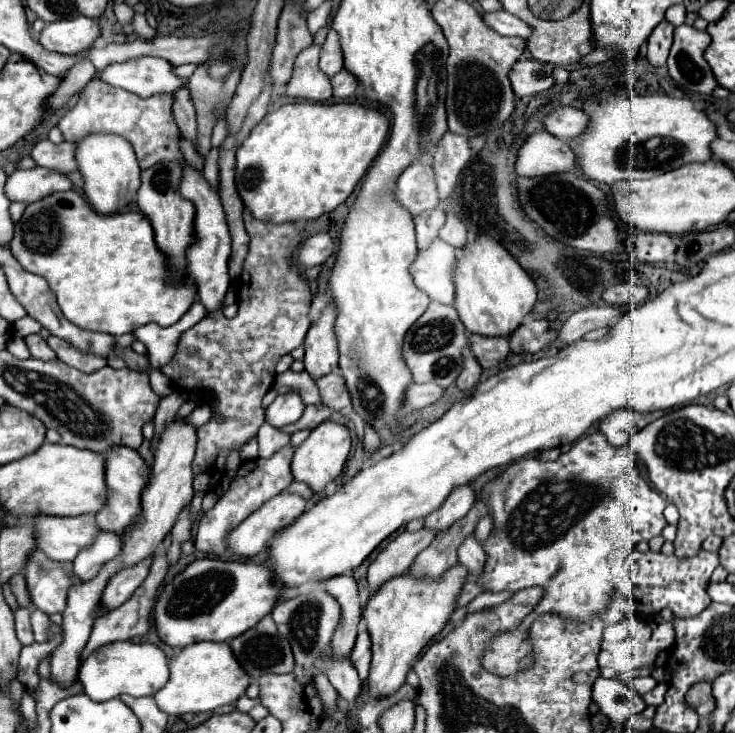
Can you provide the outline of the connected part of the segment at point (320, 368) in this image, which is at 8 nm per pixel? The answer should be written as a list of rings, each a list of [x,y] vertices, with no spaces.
[[[333,301],[321,311],[321,317],[311,325],[305,337],[305,371],[317,379],[331,373],[337,367],[337,337],[335,337],[337,307]]]

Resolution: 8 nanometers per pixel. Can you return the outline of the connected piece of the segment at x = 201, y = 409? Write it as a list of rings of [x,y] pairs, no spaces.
[[[199,405],[193,409],[193,413],[189,417],[185,417],[185,423],[193,425],[195,429],[201,427],[205,421],[209,421],[209,415],[211,415],[211,407],[209,405]]]

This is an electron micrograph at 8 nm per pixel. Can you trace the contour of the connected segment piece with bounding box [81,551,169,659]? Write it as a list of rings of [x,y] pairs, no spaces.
[[[159,551],[155,553],[153,557],[153,563],[149,567],[149,575],[147,579],[135,589],[135,593],[131,595],[131,599],[127,599],[121,607],[117,607],[115,611],[107,613],[107,615],[101,615],[97,617],[97,623],[93,625],[93,635],[89,637],[89,643],[85,645],[85,651],[81,655],[81,659],[85,655],[89,655],[89,651],[95,651],[97,647],[101,645],[107,645],[107,643],[113,643],[113,641],[127,641],[131,637],[137,637],[137,635],[145,635],[149,631],[149,621],[151,621],[151,611],[153,611],[153,605],[155,605],[155,597],[159,593],[159,587],[163,585],[163,579],[167,575],[167,569],[169,569],[169,563],[167,563],[167,553],[165,551]]]

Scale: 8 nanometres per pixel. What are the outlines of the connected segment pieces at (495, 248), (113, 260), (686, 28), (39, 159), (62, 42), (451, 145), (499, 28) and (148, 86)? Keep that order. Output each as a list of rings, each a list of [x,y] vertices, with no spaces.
[[[479,235],[475,241],[469,241],[463,251],[457,255],[455,267],[455,309],[469,333],[483,335],[483,337],[511,337],[513,331],[521,325],[523,317],[533,309],[537,299],[537,287],[533,279],[517,265],[517,261],[491,237]]]
[[[77,191],[51,193],[45,199],[27,205],[23,217],[15,225],[15,237],[9,249],[25,271],[47,279],[63,315],[81,329],[107,331],[109,335],[119,337],[123,333],[133,333],[147,323],[169,327],[177,323],[197,299],[197,285],[191,277],[181,279],[181,283],[171,279],[169,259],[157,247],[151,221],[143,213],[101,215],[93,211]]]
[[[679,25],[675,29],[667,69],[679,87],[705,95],[711,95],[719,87],[709,63],[703,57],[709,45],[711,35],[707,31],[697,31],[691,25]]]
[[[43,139],[33,147],[31,157],[41,167],[49,167],[49,169],[55,169],[55,171],[61,171],[61,173],[71,173],[71,171],[77,171],[75,147],[77,145],[69,143],[69,141],[55,145],[49,139]]]
[[[75,17],[67,21],[47,23],[39,35],[39,43],[55,53],[77,55],[93,45],[99,37],[99,25],[89,17]]]
[[[447,131],[435,151],[435,179],[437,179],[437,189],[439,189],[439,199],[447,199],[455,187],[457,175],[461,169],[469,163],[473,151],[469,145],[467,135],[459,135],[453,131]]]
[[[497,11],[497,13],[485,13],[483,15],[485,23],[489,27],[493,27],[497,33],[501,35],[511,35],[511,37],[523,37],[525,41],[531,37],[533,29],[523,23],[519,17],[507,13],[507,11]]]
[[[137,57],[125,63],[109,63],[97,77],[113,87],[149,97],[153,93],[173,93],[185,85],[183,79],[173,75],[173,65],[159,57]]]

